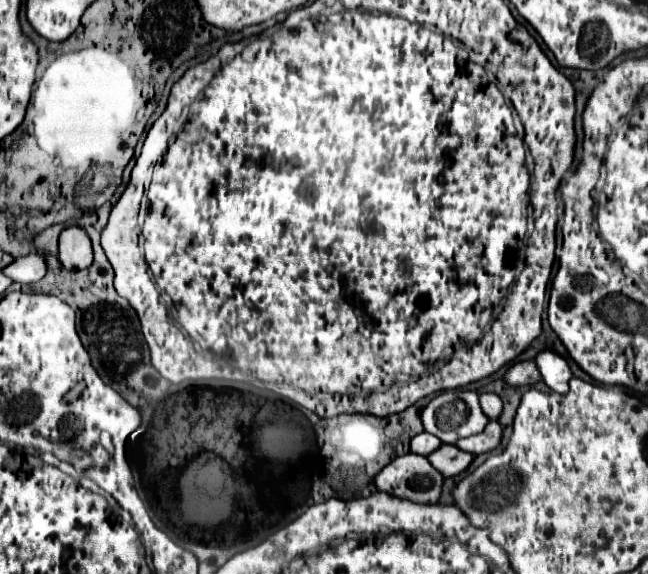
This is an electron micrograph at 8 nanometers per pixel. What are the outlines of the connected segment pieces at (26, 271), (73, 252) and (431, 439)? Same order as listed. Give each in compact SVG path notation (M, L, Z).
M30 253L26 257L14 259L12 265L2 269L4 275L8 275L12 281L22 285L34 285L46 275L46 263L42 253Z
M68 227L60 233L58 259L68 271L80 271L92 265L92 243L84 229Z
M420 433L410 441L410 451L418 453L418 455L430 455L432 451L436 451L442 445L442 441L430 433Z

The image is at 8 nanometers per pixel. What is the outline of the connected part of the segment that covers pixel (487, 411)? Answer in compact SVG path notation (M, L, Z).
M484 393L484 395L480 395L480 407L488 419L498 419L498 415L502 411L502 401L494 393Z

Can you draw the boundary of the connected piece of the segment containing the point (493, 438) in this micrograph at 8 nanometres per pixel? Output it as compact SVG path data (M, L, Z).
M490 421L482 433L458 439L454 445L472 455L480 455L480 453L488 453L488 451L496 449L500 443L500 437L502 437L502 429L500 429L498 421Z

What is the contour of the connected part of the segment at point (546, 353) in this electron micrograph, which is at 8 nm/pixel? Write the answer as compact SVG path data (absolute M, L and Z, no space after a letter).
M542 349L536 357L534 363L542 375L542 381L556 393L566 393L568 391L568 381L572 377L570 367L566 359L562 359L558 353L550 349Z

